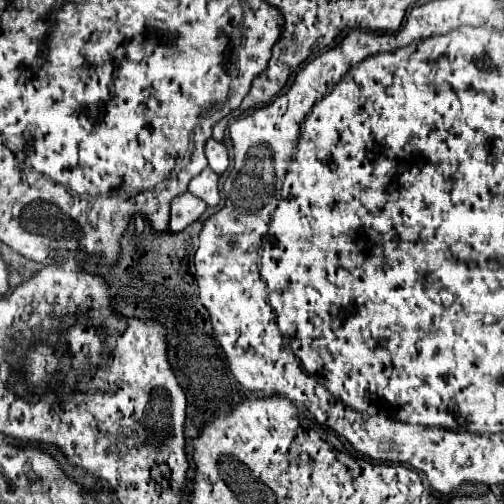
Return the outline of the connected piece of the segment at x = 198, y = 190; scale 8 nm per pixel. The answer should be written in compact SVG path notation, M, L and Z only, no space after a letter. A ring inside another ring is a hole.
M208 167L190 181L188 191L192 195L196 195L198 199L202 199L208 207L216 207L220 203L220 195L218 195L218 175L212 169L208 169Z

